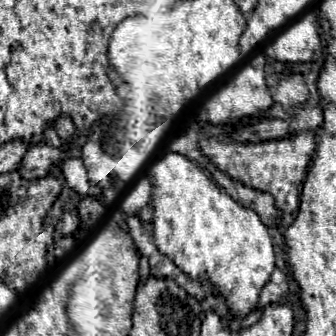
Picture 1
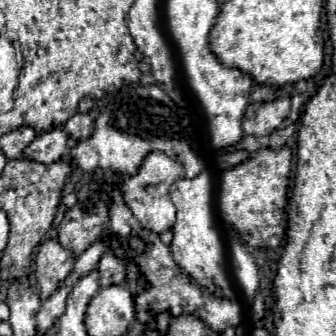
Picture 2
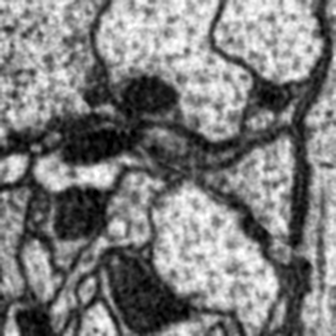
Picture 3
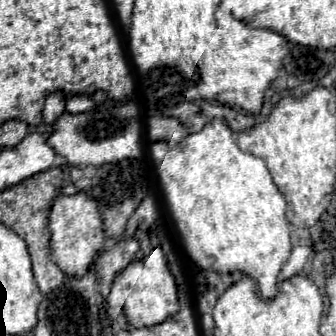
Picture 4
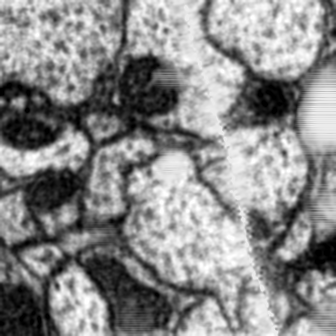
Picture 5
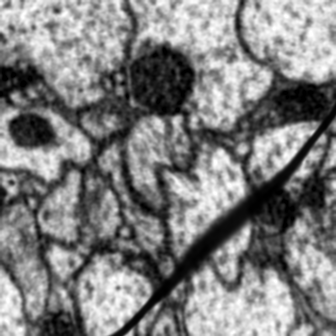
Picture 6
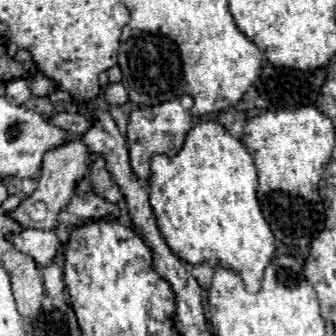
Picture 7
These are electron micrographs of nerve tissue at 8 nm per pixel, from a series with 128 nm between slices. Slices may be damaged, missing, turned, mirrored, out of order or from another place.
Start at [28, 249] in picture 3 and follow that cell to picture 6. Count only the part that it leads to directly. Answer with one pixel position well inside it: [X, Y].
[61, 217]

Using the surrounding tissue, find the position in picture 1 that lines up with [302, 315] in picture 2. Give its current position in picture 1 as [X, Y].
[318, 287]

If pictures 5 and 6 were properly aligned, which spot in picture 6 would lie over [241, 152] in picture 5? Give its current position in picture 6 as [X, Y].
[277, 156]

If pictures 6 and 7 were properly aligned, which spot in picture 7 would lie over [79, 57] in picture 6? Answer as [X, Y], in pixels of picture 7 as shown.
[78, 57]

